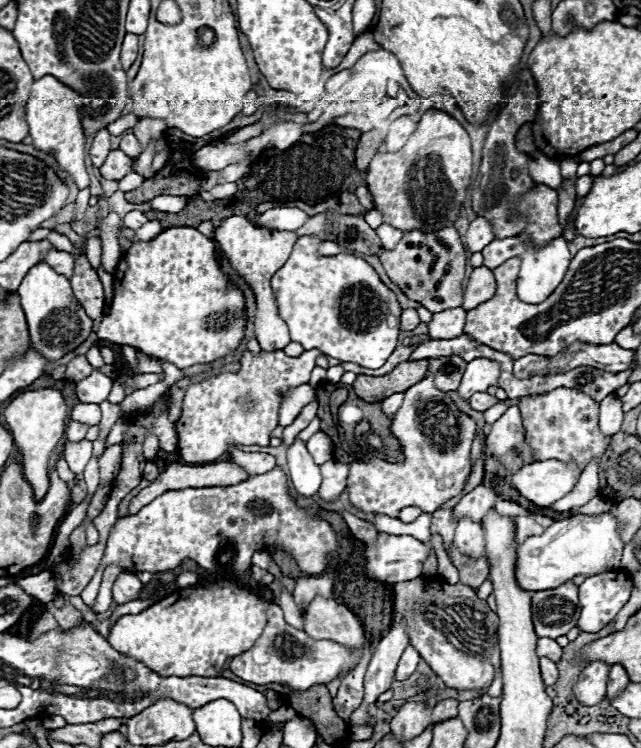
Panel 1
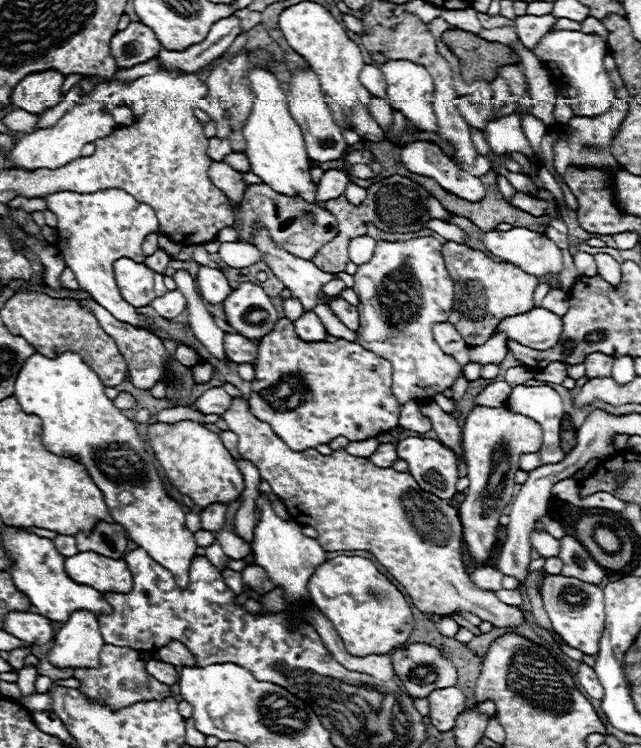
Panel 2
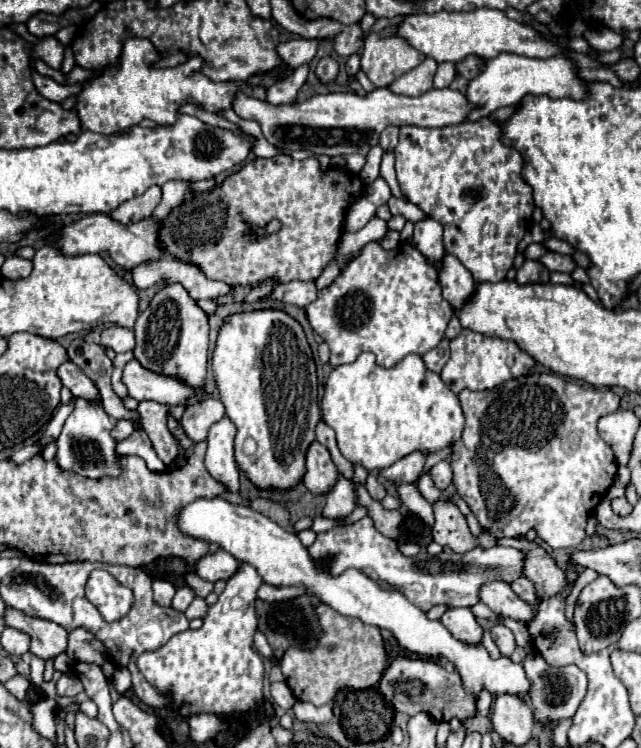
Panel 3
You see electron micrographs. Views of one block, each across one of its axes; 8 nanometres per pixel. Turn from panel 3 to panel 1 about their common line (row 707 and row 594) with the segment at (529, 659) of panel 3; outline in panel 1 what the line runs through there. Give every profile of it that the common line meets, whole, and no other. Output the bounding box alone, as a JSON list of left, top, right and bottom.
[532,580,580,638]

